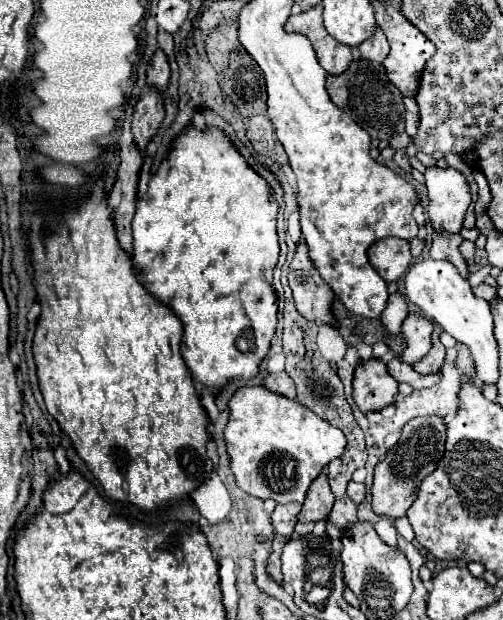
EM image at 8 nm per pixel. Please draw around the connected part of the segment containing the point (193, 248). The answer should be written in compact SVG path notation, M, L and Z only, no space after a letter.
M193 124L187 126L183 130L183 134L179 134L171 142L169 156L161 162L159 170L153 174L153 178L149 182L147 192L137 202L137 212L133 216L133 260L135 260L135 268L139 270L139 280L145 284L145 288L155 298L163 300L165 306L169 306L179 316L179 320L183 322L185 334L183 334L183 342L181 342L181 354L183 354L183 360L189 366L193 378L197 382L201 382L203 386L223 386L225 382L235 380L235 378L249 380L249 378L257 376L259 364L261 364L261 360L269 352L271 338L273 338L275 326L277 326L277 296L275 296L275 290L273 290L273 284L271 284L273 268L275 268L277 256L279 256L279 242L277 242L275 220L277 220L277 202L275 202L275 198L271 194L271 188L245 162L245 158L235 148L233 140L221 128L199 130Z

